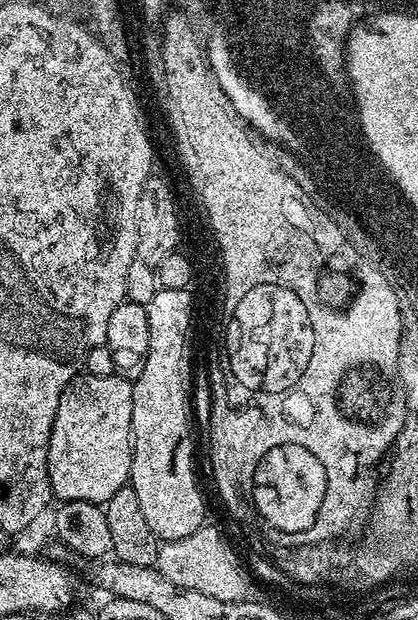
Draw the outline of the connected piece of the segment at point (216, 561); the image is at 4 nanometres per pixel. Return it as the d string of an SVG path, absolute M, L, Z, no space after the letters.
M204 526L193 530L193 534L188 534L186 538L177 538L176 540L165 540L159 546L159 563L157 565L161 574L169 578L176 586L185 586L189 590L198 590L201 594L209 594L213 598L221 598L221 602L237 602L238 600L248 599L251 588L251 580L247 577L249 574L248 565L244 557L239 557L239 552L230 544L228 539L219 528L210 528Z

